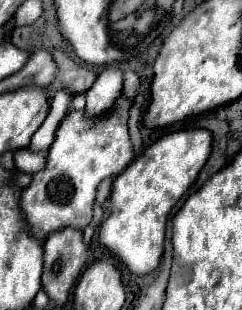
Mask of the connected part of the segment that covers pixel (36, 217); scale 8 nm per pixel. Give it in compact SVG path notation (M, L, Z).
M118 96L114 106L102 116L88 116L84 110L76 110L60 122L46 168L32 176L30 186L22 190L20 198L20 208L38 238L44 240L50 232L66 226L84 228L90 224L98 184L118 176L134 160L126 126L130 106L132 102L126 96Z

